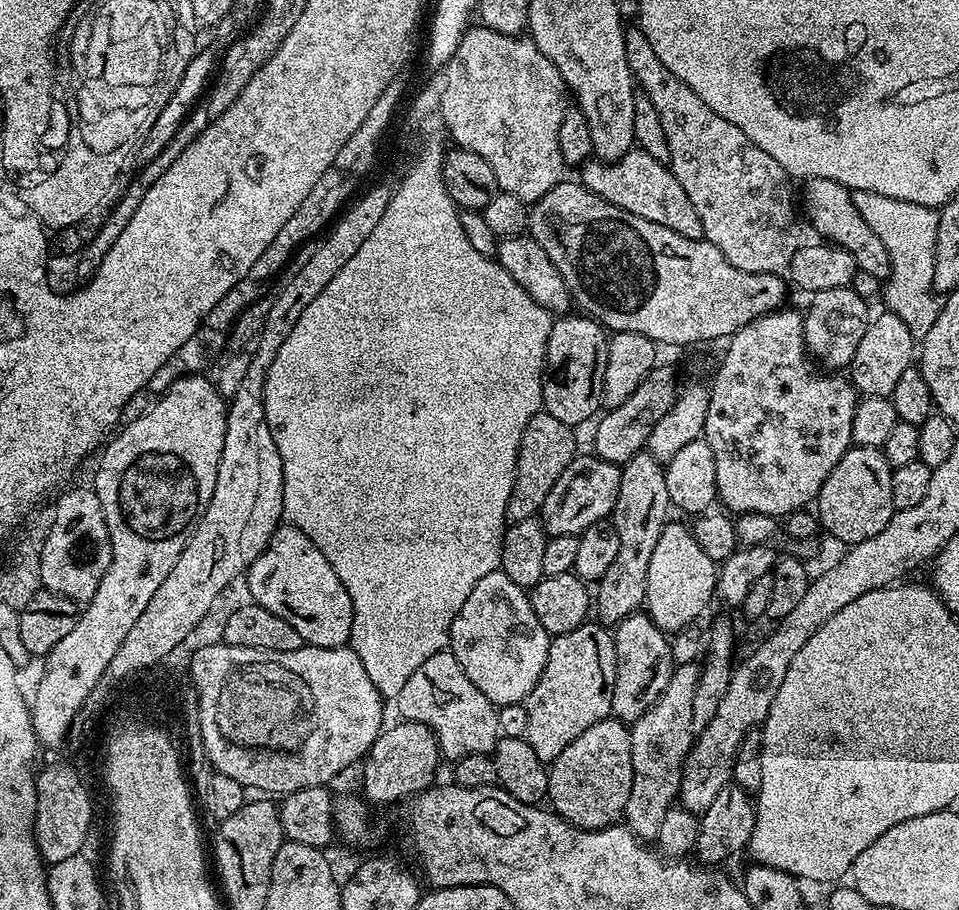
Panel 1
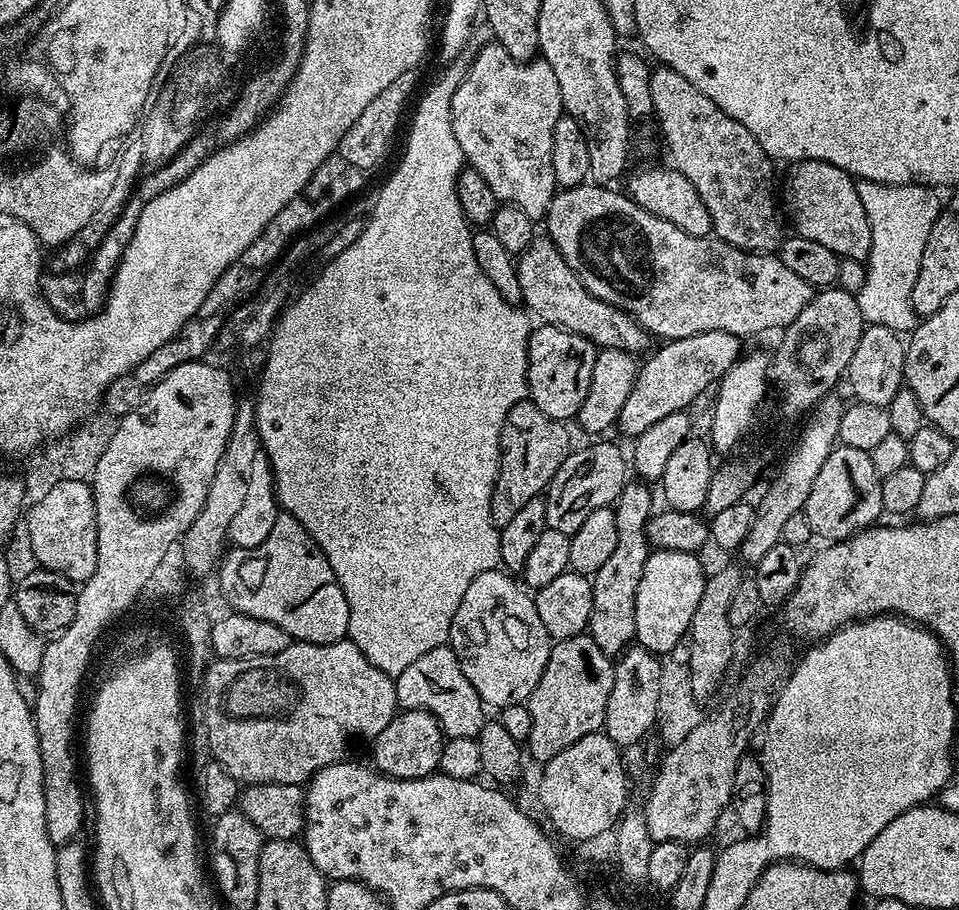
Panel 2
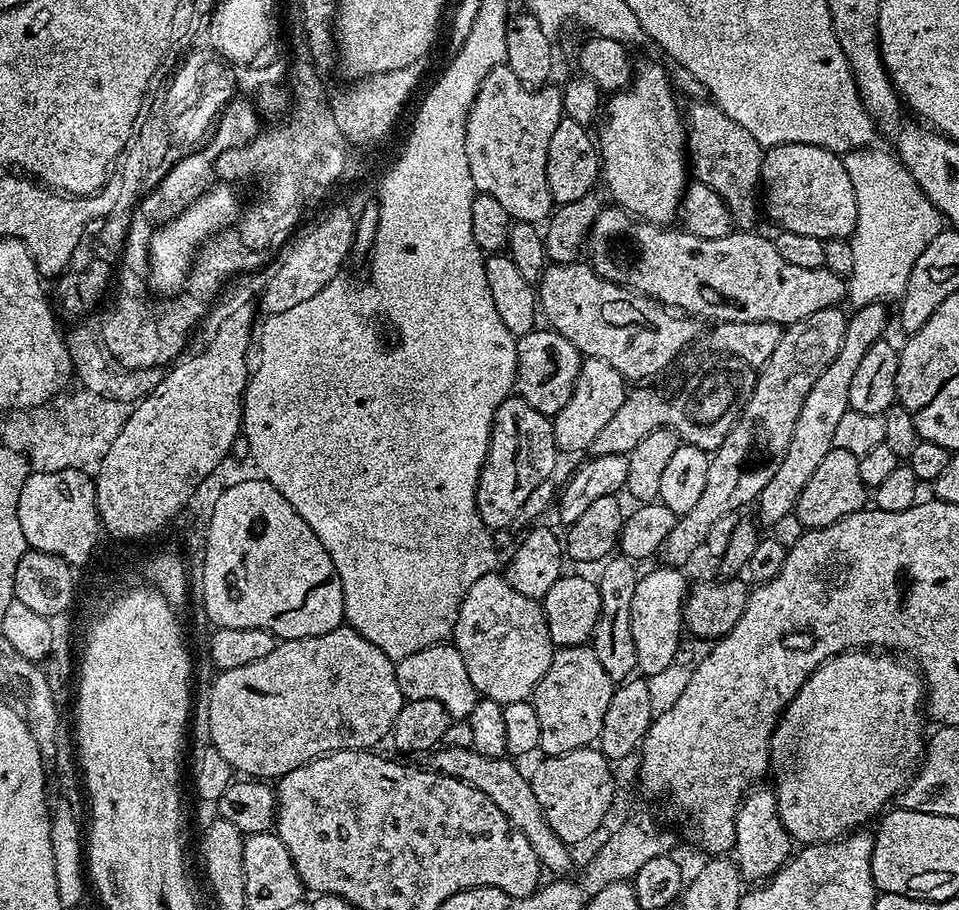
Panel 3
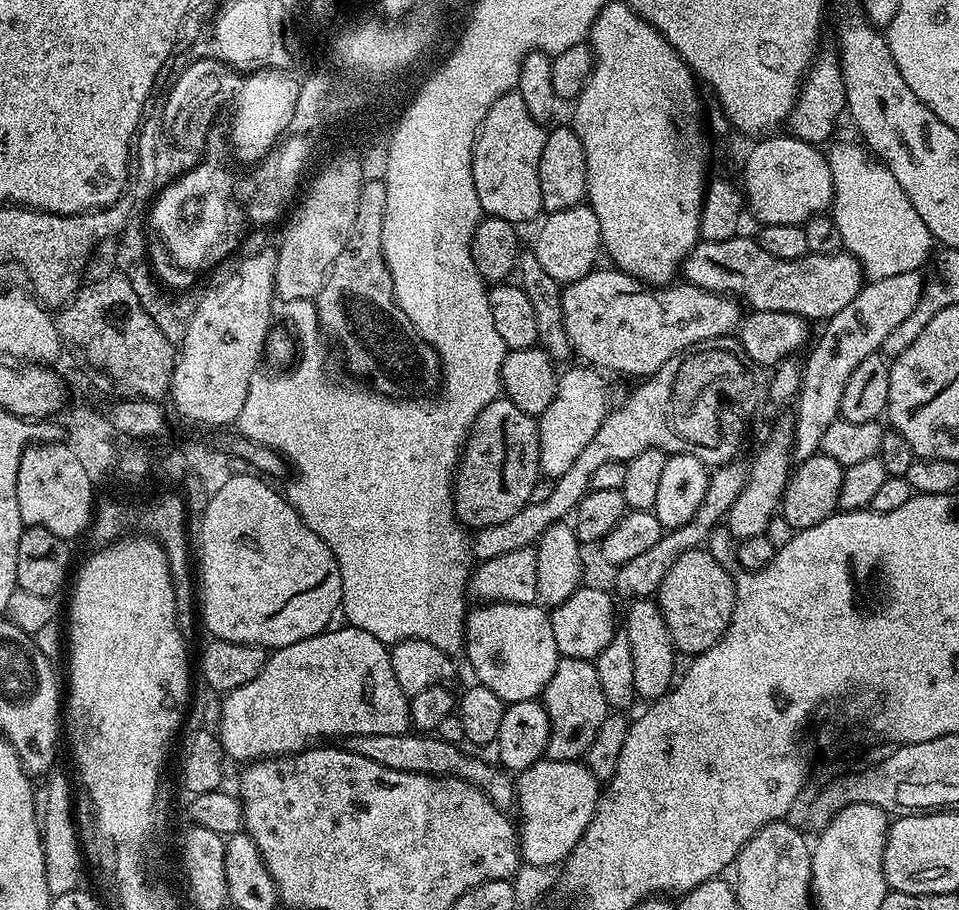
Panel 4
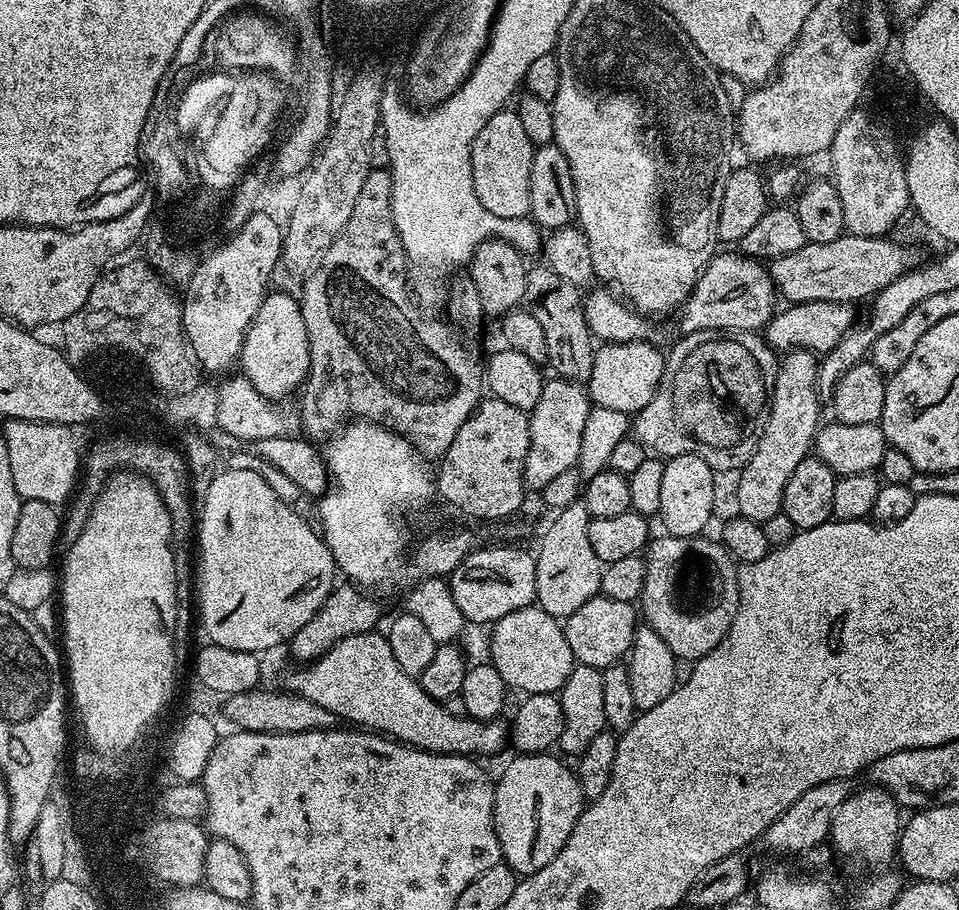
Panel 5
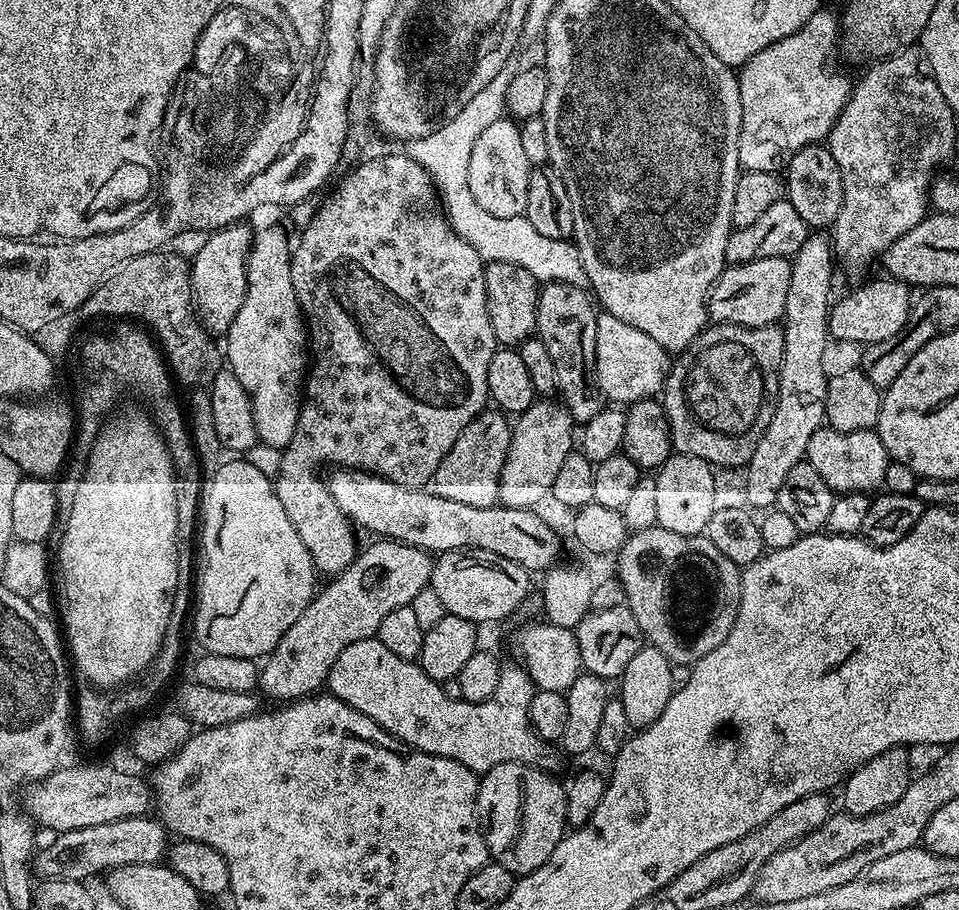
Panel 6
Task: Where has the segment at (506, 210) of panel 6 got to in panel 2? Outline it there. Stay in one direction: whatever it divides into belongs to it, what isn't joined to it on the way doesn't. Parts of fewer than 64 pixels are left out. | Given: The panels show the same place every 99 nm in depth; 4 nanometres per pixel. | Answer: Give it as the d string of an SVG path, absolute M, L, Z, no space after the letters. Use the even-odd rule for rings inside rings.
M495 42L488 45L475 57L471 57L464 81L454 90L452 99L452 125L454 138L462 150L467 167L478 170L494 190L500 204L513 204L518 210L530 214L532 221L547 217L548 207L556 197L558 185L554 178L554 126L558 118L565 115L562 95L559 90L557 75L543 58L530 61L515 60Z

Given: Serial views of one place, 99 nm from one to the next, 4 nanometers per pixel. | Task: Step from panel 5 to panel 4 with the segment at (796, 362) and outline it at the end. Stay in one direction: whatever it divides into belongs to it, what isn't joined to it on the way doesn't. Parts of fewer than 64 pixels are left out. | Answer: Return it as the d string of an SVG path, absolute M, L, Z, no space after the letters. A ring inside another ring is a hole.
M780 420L772 428L768 441L761 446L753 458L752 464L747 465L748 478L746 486L742 486L742 494L734 502L734 506L726 517L726 527L738 542L746 538L765 535L770 520L778 515L780 499L788 485L792 474L794 461L792 459L792 427L793 421Z

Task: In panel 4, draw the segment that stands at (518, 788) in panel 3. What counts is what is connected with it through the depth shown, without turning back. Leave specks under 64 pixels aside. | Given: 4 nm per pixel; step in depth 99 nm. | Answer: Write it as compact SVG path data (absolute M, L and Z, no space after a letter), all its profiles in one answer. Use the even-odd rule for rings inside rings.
M407 732L400 734L348 735L343 737L342 746L352 753L360 753L380 765L403 772L426 773L431 776L456 776L460 780L470 781L491 798L492 804L503 811L509 811L515 805L515 781L501 767L498 767L470 754L466 754L457 743L444 741L437 734Z

